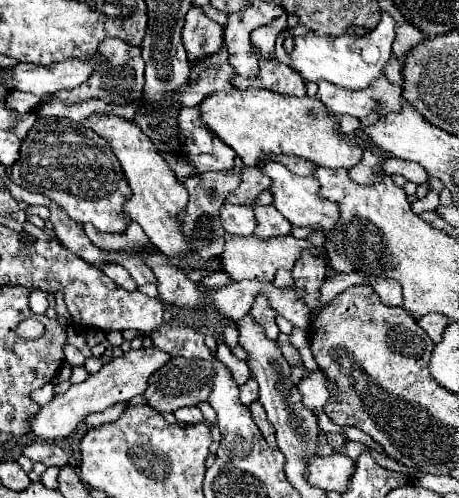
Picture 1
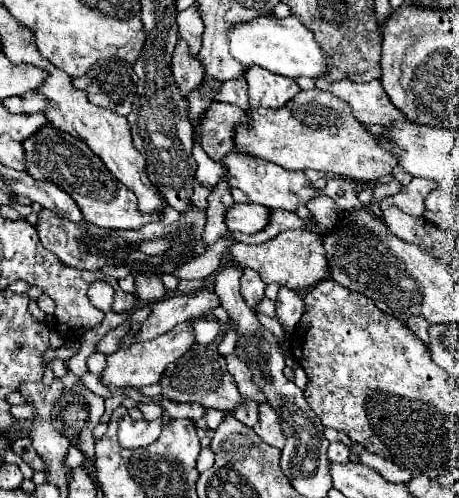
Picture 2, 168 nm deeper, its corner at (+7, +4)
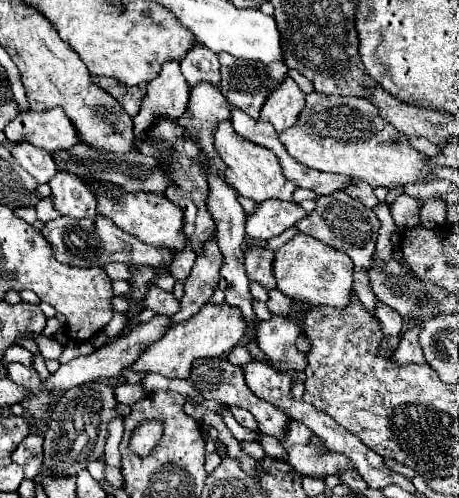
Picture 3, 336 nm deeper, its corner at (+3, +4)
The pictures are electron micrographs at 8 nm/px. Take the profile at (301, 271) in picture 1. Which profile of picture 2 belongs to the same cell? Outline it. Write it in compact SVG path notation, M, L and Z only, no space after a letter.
M280 287L278 299L276 299L276 313L282 323L282 327L294 329L304 313L304 299L296 289Z

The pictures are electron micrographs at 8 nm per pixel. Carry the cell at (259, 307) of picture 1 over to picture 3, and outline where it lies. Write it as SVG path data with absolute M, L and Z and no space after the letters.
M250 245L244 251L244 257L246 257L246 273L248 273L248 279L264 285L266 289L274 289L276 287L276 277L272 273L274 251L264 249L260 245Z

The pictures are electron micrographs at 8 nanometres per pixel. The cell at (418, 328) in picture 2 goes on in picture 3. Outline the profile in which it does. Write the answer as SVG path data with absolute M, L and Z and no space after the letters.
M414 327L410 331L404 333L404 337L400 339L400 345L392 357L392 361L400 367L408 367L408 365L424 365L426 359L420 351L420 343L418 343L418 333L420 333L420 327Z

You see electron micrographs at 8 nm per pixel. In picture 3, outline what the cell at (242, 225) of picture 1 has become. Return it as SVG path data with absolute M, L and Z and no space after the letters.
M264 201L260 203L256 215L252 219L246 219L246 235L252 239L268 241L282 231L294 227L300 219L304 219L308 213L292 201Z

